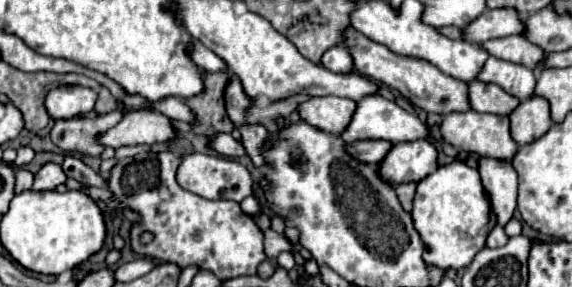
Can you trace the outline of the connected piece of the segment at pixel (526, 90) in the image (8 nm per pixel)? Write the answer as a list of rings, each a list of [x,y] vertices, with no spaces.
[[[488,57],[484,69],[480,71],[480,75],[476,79],[482,83],[496,83],[506,93],[510,93],[518,99],[532,97],[534,85],[536,85],[536,77],[528,67],[516,65],[510,61],[502,61],[496,57]]]

